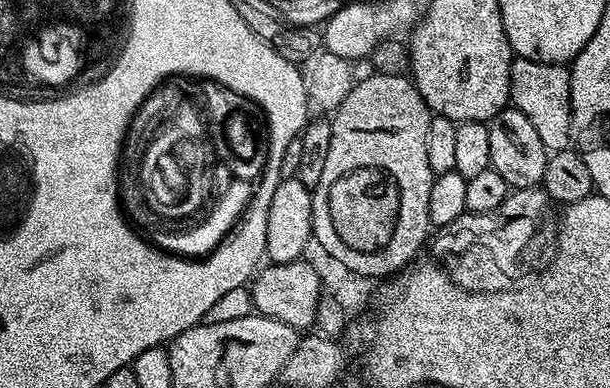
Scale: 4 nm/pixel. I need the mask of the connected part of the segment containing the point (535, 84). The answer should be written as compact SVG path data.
M514 56L511 67L509 99L512 108L523 111L535 126L543 147L550 153L558 153L570 148L573 139L571 127L571 79L565 65L552 65L542 61L532 61L526 57Z

